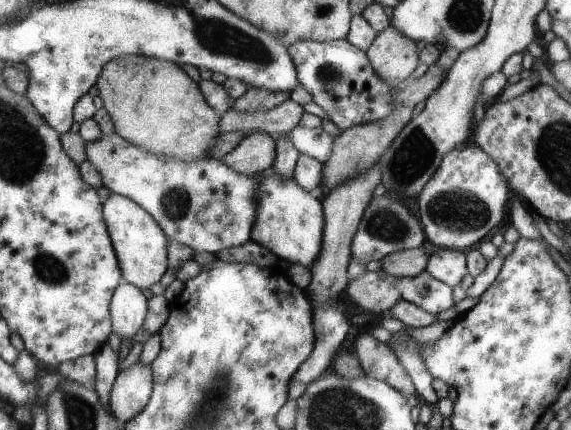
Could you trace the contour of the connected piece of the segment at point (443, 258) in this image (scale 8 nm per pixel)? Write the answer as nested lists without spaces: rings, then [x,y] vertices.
[[[441,248],[427,259],[425,270],[430,277],[449,285],[451,288],[466,275],[465,252]]]

